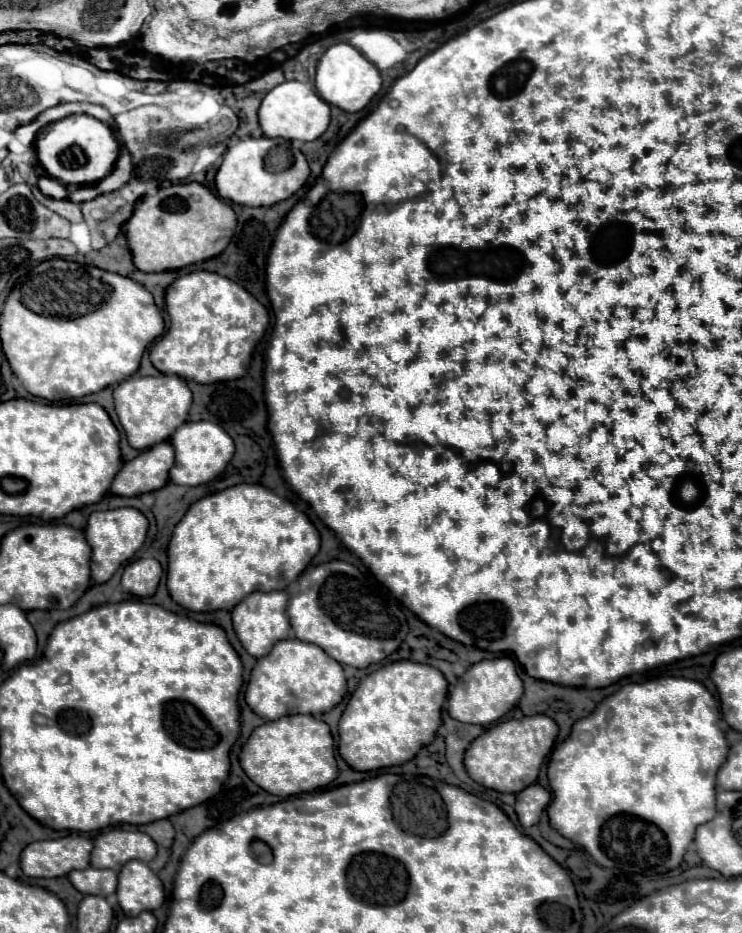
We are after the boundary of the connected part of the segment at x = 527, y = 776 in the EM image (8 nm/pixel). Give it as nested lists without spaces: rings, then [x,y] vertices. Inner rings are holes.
[[[544,714],[524,716],[522,720],[512,718],[498,722],[470,744],[470,748],[464,754],[466,770],[472,780],[486,788],[518,794],[520,790],[536,782],[540,766],[544,764],[546,756],[550,754],[556,742],[558,730],[558,724]]]

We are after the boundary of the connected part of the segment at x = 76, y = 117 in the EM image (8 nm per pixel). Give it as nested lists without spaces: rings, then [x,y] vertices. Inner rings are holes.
[[[72,114],[44,126],[38,132],[36,142],[36,154],[44,170],[64,184],[94,184],[102,180],[112,172],[120,148],[112,128],[88,114]]]

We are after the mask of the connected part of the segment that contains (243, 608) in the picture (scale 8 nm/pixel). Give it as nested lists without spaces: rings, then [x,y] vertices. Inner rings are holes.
[[[278,590],[278,592],[252,592],[248,598],[244,598],[232,610],[234,630],[236,630],[242,646],[246,648],[246,652],[252,654],[254,658],[266,656],[278,640],[288,638],[288,632],[290,632],[290,620],[288,620],[288,614],[286,614],[288,600],[290,598],[284,590]]]

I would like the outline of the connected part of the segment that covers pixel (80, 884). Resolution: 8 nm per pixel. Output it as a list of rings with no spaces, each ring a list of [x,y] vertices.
[[[84,868],[74,870],[68,874],[72,886],[82,894],[96,894],[96,896],[110,896],[116,892],[116,872],[114,870],[98,870],[98,868]]]

